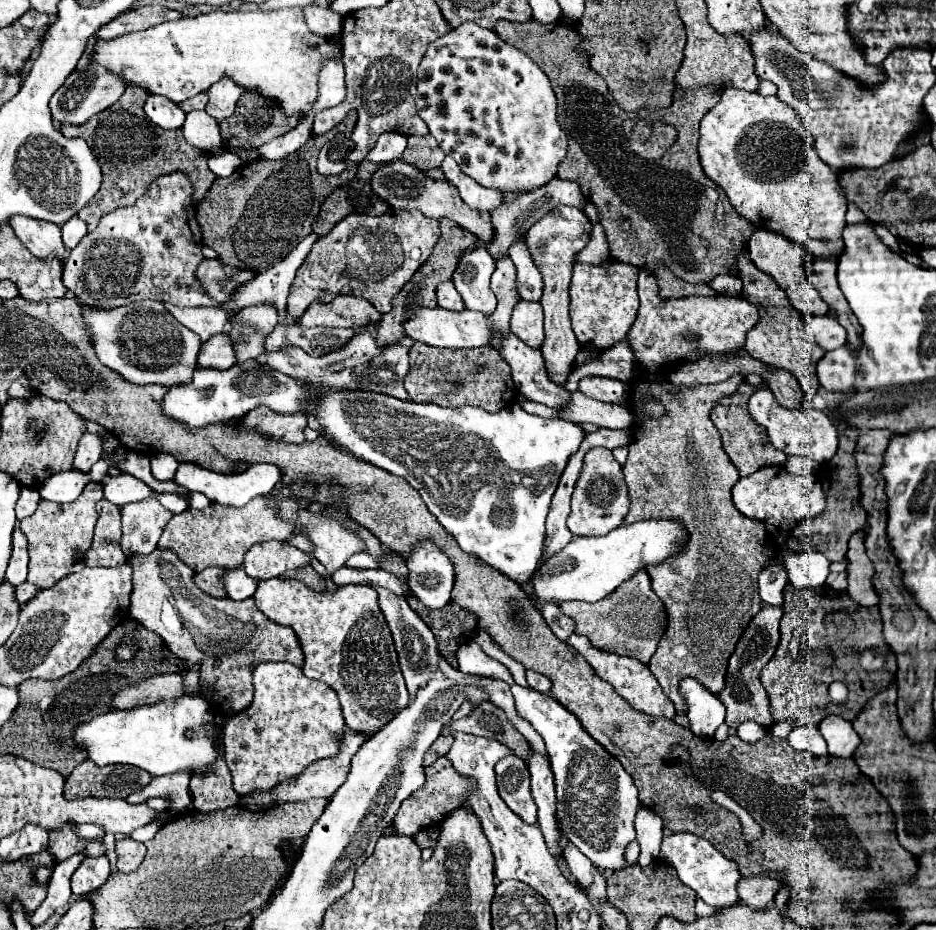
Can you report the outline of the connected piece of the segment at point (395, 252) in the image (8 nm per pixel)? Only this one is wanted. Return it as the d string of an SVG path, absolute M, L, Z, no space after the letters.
M391 209L381 217L357 213L345 217L333 227L329 235L321 237L313 245L309 257L297 269L297 277L287 297L287 317L291 321L299 321L301 313L313 301L329 303L329 299L337 295L365 297L379 313L389 313L391 299L401 291L401 285L407 283L427 261L437 239L439 221L427 219L417 211Z

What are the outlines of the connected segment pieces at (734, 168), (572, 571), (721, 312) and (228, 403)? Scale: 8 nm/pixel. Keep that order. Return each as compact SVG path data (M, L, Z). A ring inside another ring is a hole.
M731 87L723 91L721 101L703 117L699 135L697 147L703 171L725 191L731 207L755 227L781 233L801 247L805 247L809 239L833 241L841 237L847 225L847 205L839 193L835 173L817 157L809 133L801 127L797 113L793 113L789 105L777 97L763 97L759 93Z
M639 521L633 525L621 525L609 531L603 537L577 537L573 539L561 553L547 559L529 579L529 583L521 585L529 599L535 605L541 603L555 603L561 605L563 601L589 601L595 603L617 585L633 577L639 569L647 565L657 565L665 561L665 557L681 551L687 543L687 533L679 521Z
M641 269L639 273L639 315L633 327L629 329L629 347L633 349L633 355L641 369L657 371L663 367L669 367L677 361L683 361L687 353L733 353L741 351L745 345L745 335L749 329L753 329L759 321L757 307L745 301L743 297L727 297L727 295L715 295L715 297L681 297L681 299L661 299L659 297L659 285L657 281L649 281L647 269Z
M253 359L245 363L235 363L225 371L197 369L189 385L177 385L165 395L163 411L167 417L181 421L189 427L205 427L209 423L241 419L245 413L259 405L267 405L277 413L295 413L299 409L307 409L309 405L305 401L305 393L307 389L295 379Z

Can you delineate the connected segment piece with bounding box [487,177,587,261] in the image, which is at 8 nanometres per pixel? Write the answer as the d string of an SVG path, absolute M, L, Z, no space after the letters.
M555 177L553 181L549 181L547 185L543 185L541 189L537 189L533 193L523 193L523 195L507 193L507 195L509 197L507 197L505 205L499 205L497 209L491 211L493 229L497 229L497 233L493 235L493 241L487 245L487 251L495 261L501 259L501 257L509 257L509 245L513 245L513 241L523 239L527 229L533 227L543 215L547 215L557 205L573 205L577 209L585 209L585 203L587 203L577 181L563 181L559 177Z

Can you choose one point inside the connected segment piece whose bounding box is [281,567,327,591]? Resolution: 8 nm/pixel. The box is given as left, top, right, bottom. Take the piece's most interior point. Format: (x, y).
(308, 575)

